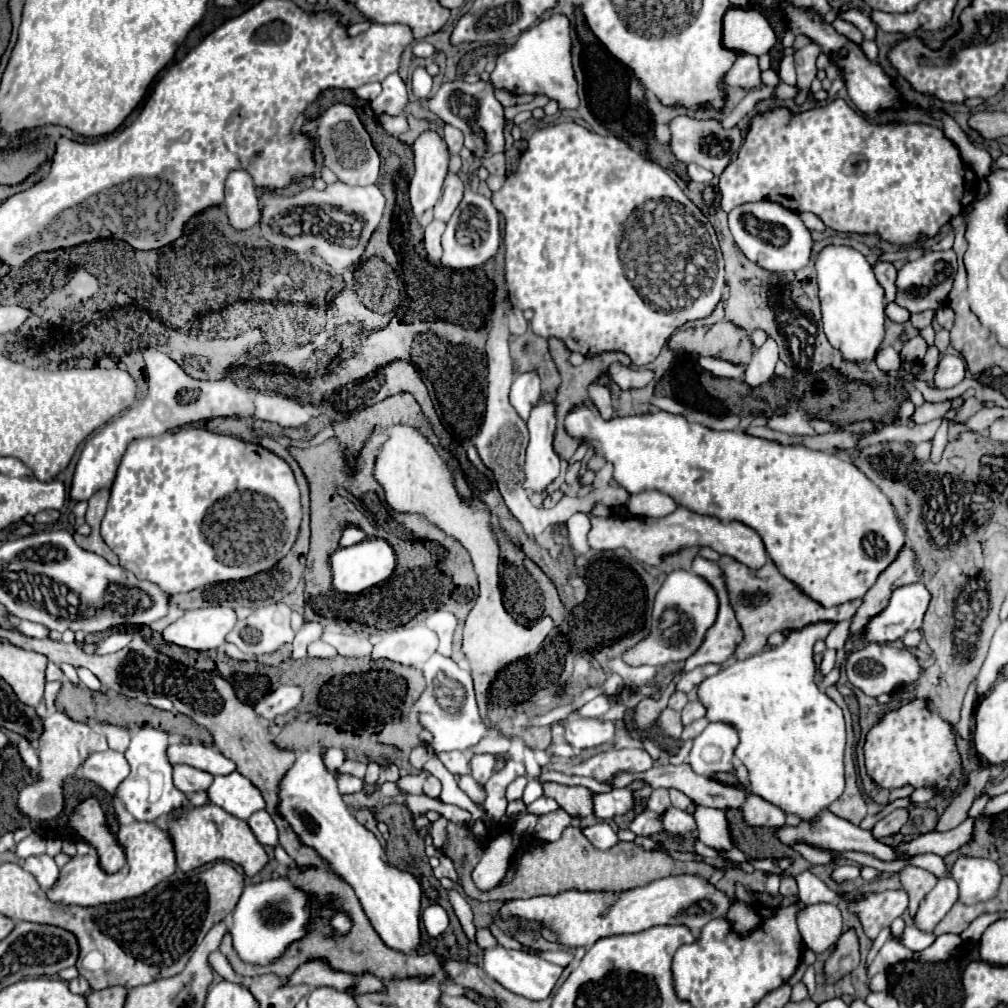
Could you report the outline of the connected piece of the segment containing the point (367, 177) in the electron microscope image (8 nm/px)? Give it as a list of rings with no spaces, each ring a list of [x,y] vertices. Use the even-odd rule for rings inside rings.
[[[334,104],[324,112],[316,128],[316,152],[322,154],[324,166],[330,168],[344,184],[368,186],[368,184],[376,184],[378,180],[380,156],[372,146],[370,134],[358,120],[354,108],[348,104]]]

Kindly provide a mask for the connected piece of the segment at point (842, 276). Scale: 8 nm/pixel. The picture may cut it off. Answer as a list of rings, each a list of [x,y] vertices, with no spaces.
[[[826,246],[816,254],[816,282],[822,306],[824,332],[846,360],[868,362],[876,356],[884,338],[884,290],[862,252],[852,246]]]

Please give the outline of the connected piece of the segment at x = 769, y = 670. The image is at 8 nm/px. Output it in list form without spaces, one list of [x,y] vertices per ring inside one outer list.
[[[818,622],[790,632],[782,646],[766,648],[746,660],[730,662],[718,674],[704,678],[696,690],[700,704],[706,708],[706,720],[726,722],[738,732],[740,742],[734,754],[748,768],[750,790],[782,808],[786,814],[798,814],[802,820],[814,820],[844,792],[844,716],[842,708],[818,688],[812,658],[812,646],[824,640],[832,628],[832,622]]]

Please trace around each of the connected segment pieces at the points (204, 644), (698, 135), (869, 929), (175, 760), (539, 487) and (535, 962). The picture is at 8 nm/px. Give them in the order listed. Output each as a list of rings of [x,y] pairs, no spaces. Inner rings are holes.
[[[213,605],[188,610],[180,620],[170,624],[162,636],[166,642],[192,650],[218,650],[226,642],[228,632],[236,626],[238,616],[232,608]]]
[[[676,116],[670,120],[670,150],[672,154],[676,156],[676,160],[684,162],[684,164],[698,164],[706,170],[712,170],[716,176],[720,176],[724,172],[724,168],[732,162],[732,154],[730,152],[724,152],[722,156],[712,156],[708,154],[704,148],[740,148],[742,142],[744,142],[744,136],[742,136],[742,130],[740,128],[722,128],[720,120],[716,118],[702,118],[702,120],[696,120],[696,118],[690,118],[690,116]]]
[[[884,890],[884,892],[868,892],[868,894],[856,892],[854,896],[850,892],[838,892],[838,896],[848,902],[848,912],[852,912],[860,918],[860,924],[864,926],[864,932],[872,942],[876,940],[878,932],[884,926],[890,926],[892,920],[902,916],[902,912],[908,908],[908,894],[904,890]]]
[[[172,744],[168,748],[168,760],[172,764],[188,764],[212,776],[228,776],[236,772],[236,764],[232,760],[222,756],[218,750],[202,744]]]
[[[540,400],[540,404],[532,410],[528,420],[530,442],[526,448],[526,464],[524,464],[524,490],[542,492],[560,472],[560,458],[552,448],[556,418],[554,404],[548,400]]]
[[[496,944],[494,948],[486,948],[484,950],[484,956],[482,956],[482,968],[484,972],[494,978],[496,982],[500,982],[504,988],[508,988],[510,992],[518,994],[518,996],[524,996],[528,1000],[544,1000],[556,980],[560,978],[562,974],[562,966],[556,966],[556,964],[550,964],[538,956],[532,956],[532,954],[524,954],[520,950],[510,950],[510,948],[504,948],[502,944]]]

